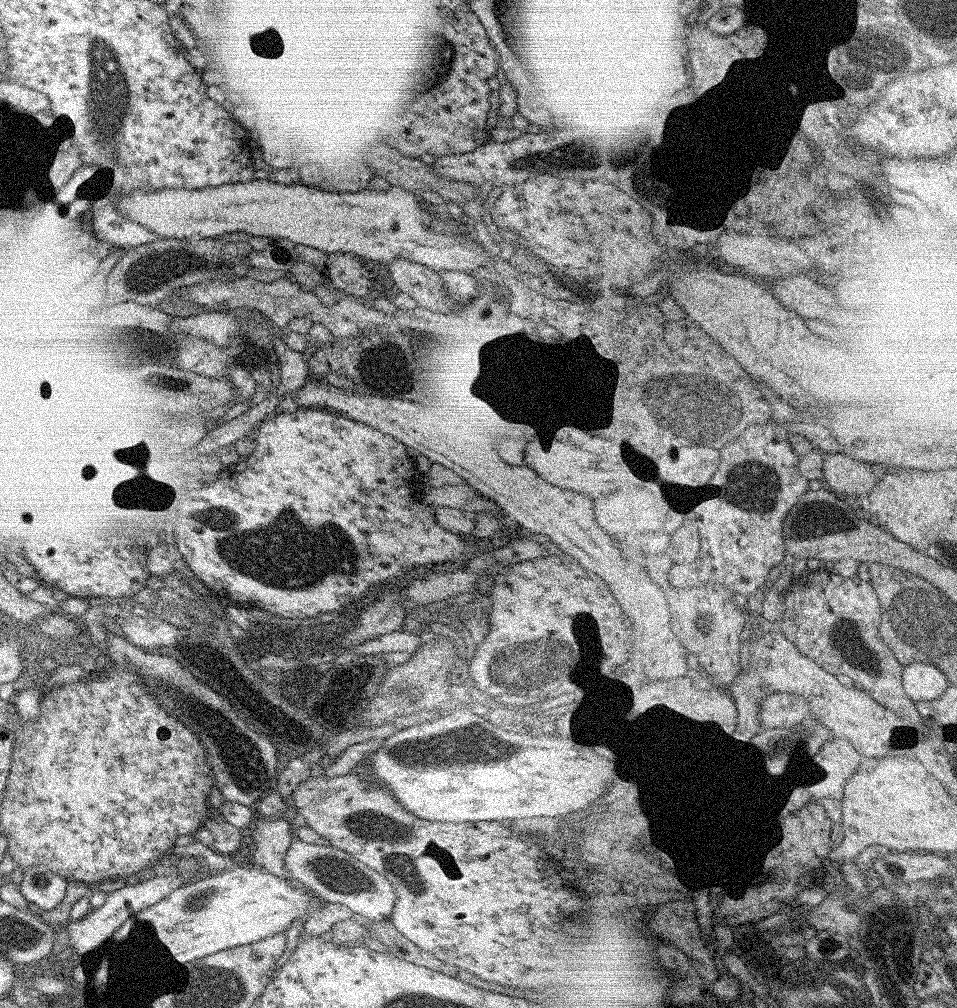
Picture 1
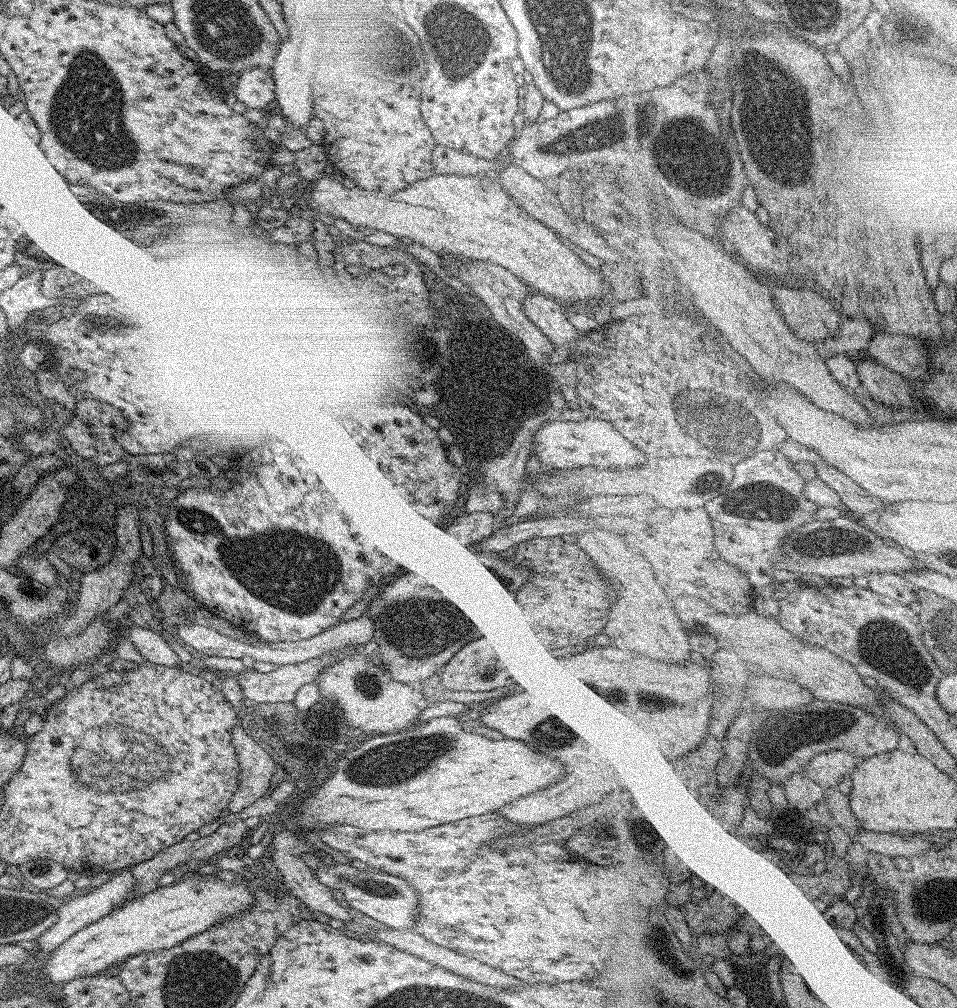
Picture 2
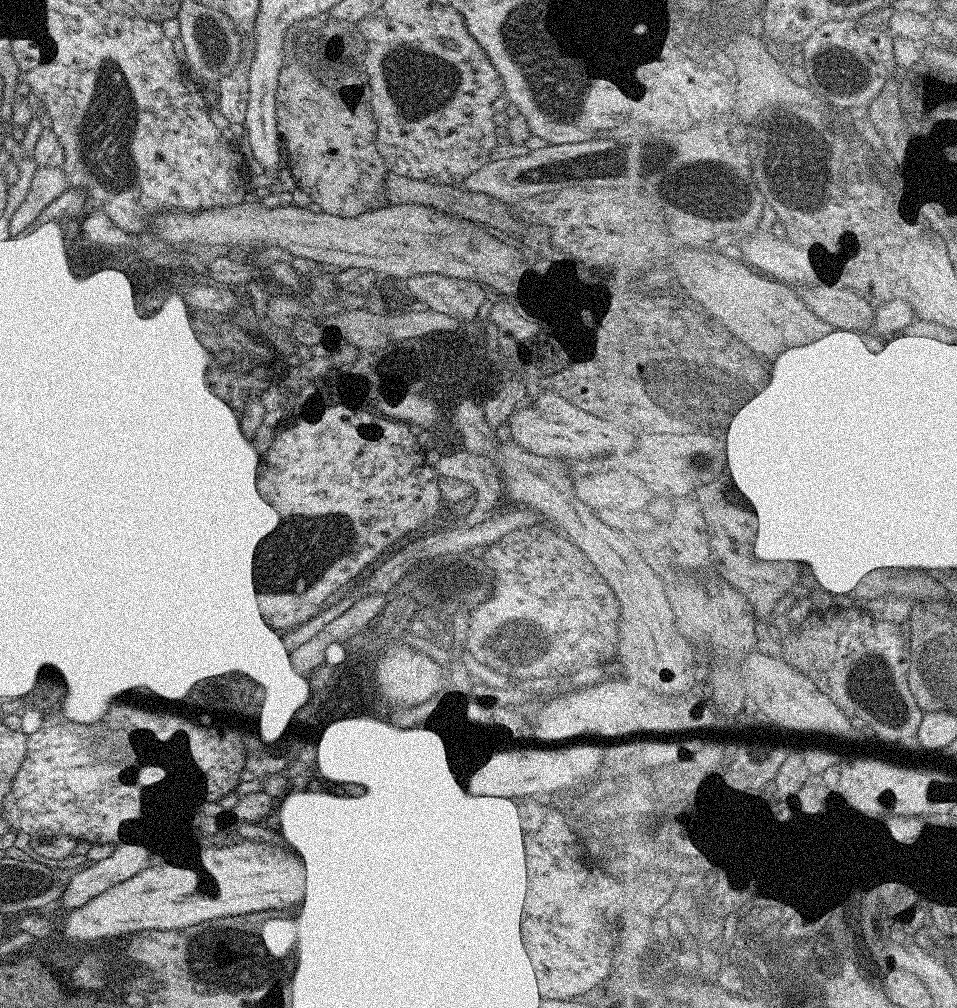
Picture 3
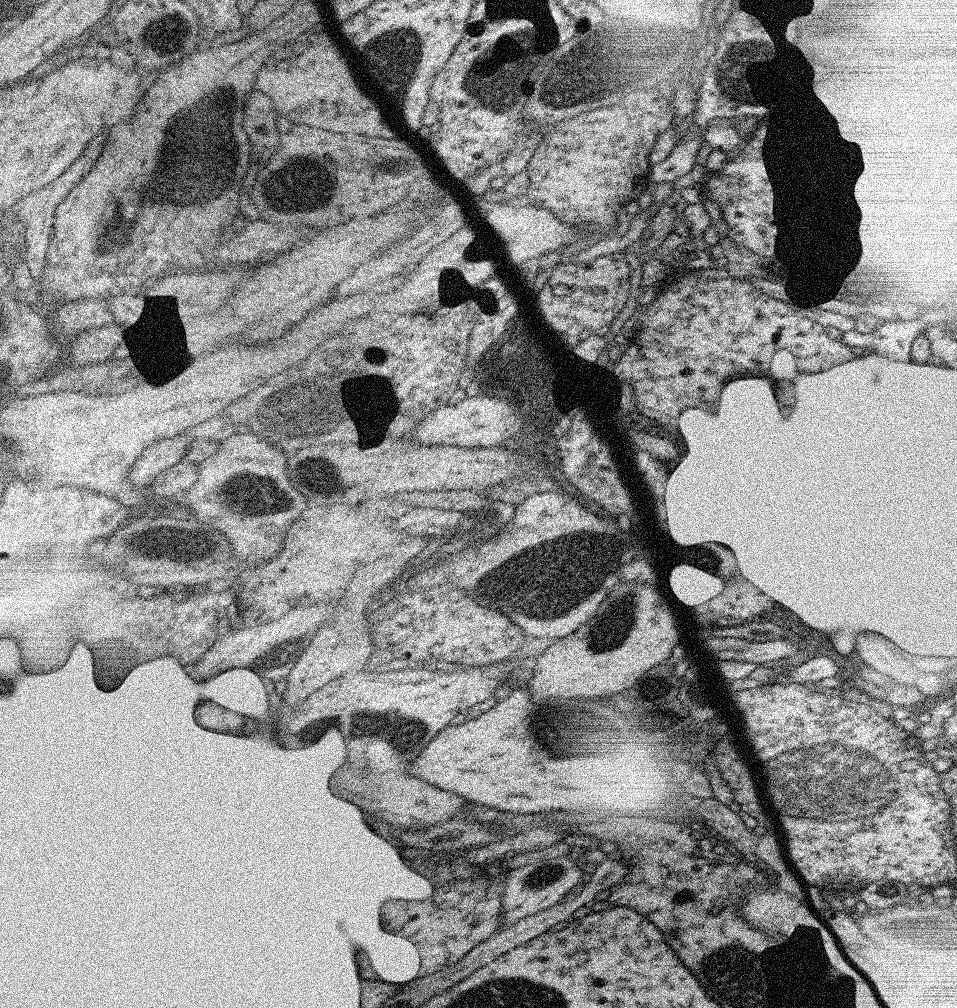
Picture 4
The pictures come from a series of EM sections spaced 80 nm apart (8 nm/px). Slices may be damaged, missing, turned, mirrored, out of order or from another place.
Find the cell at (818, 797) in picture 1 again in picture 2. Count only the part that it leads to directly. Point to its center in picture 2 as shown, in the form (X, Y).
(828, 769)

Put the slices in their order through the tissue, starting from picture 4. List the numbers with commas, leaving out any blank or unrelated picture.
4, 2, 3, 1

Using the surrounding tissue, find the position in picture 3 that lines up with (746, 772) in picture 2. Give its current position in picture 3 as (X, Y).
(731, 775)

